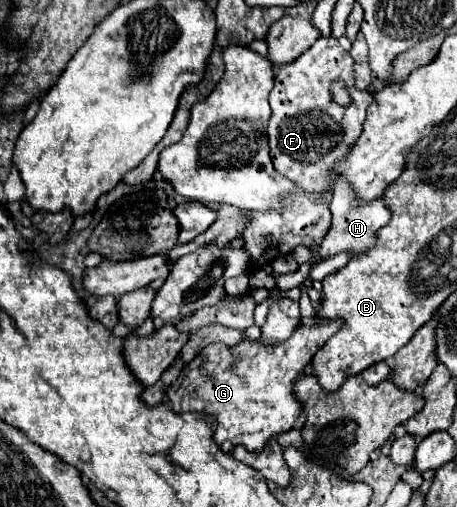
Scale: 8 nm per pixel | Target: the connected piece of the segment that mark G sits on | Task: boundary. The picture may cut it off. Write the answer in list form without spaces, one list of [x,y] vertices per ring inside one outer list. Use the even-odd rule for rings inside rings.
[[[314,320],[314,324],[302,324],[286,342],[278,346],[264,346],[262,342],[240,342],[238,346],[232,346],[232,348],[218,346],[218,344],[208,346],[192,362],[184,366],[180,376],[168,388],[166,396],[172,404],[172,410],[176,414],[180,412],[214,414],[216,416],[214,442],[218,446],[228,440],[234,446],[242,444],[248,450],[262,450],[272,436],[292,430],[294,424],[298,422],[298,416],[302,414],[302,406],[292,392],[294,380],[298,378],[300,370],[308,366],[312,356],[326,344],[326,340],[336,334],[340,326],[342,326],[342,320]]]

